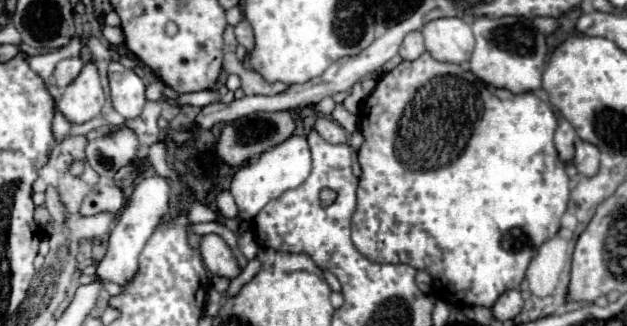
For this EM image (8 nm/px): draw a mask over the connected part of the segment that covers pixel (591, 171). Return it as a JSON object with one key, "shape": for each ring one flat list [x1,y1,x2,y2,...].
{"shape":[[578,139,574,167,580,175,596,175,600,169,600,149,592,147,592,143,584,143,582,139]]}

